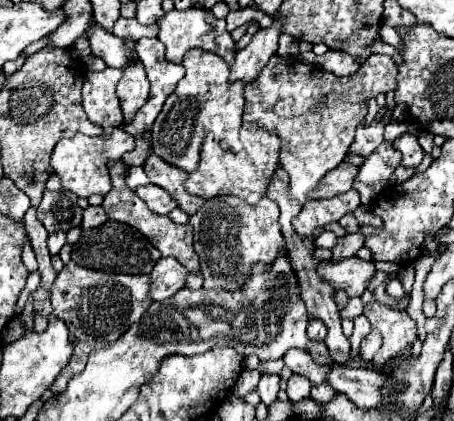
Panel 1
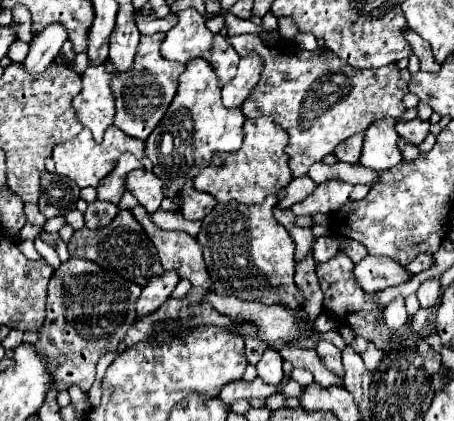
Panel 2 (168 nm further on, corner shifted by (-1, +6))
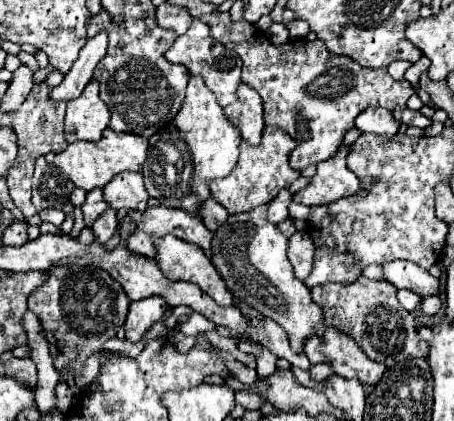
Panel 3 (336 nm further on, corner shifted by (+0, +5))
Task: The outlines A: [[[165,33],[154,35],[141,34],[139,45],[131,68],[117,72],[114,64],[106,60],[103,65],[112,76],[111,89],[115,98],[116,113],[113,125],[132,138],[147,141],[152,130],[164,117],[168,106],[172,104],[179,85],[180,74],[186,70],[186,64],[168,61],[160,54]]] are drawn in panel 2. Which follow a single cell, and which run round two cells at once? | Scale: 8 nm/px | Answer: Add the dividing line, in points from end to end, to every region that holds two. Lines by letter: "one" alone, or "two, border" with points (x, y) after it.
A: one

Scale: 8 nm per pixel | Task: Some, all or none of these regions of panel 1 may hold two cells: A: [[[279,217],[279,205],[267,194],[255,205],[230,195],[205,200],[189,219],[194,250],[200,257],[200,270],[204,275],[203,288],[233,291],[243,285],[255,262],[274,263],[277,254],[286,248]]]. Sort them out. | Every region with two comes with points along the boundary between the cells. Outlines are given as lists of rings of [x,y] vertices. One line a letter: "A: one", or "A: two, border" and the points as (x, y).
A: one

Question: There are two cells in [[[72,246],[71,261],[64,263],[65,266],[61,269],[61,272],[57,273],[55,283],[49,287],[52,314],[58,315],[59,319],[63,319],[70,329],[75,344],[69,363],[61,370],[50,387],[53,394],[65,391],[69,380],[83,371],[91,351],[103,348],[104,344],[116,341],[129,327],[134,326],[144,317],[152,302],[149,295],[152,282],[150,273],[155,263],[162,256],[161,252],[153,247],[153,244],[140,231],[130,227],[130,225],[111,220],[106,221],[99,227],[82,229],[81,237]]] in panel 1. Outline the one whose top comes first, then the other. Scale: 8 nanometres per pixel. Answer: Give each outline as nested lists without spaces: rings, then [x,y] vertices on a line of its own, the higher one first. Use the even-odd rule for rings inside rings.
[[[108,220],[99,227],[82,229],[81,237],[72,245],[71,260],[80,267],[107,273],[150,274],[162,256],[140,231],[130,225]]]
[[[72,260],[64,265],[57,273],[55,283],[49,287],[50,302],[52,314],[63,319],[70,329],[75,348],[69,363],[50,387],[53,394],[65,391],[69,380],[83,371],[91,351],[116,341],[144,317],[152,302],[149,295],[152,282],[150,274],[107,273],[80,267]]]

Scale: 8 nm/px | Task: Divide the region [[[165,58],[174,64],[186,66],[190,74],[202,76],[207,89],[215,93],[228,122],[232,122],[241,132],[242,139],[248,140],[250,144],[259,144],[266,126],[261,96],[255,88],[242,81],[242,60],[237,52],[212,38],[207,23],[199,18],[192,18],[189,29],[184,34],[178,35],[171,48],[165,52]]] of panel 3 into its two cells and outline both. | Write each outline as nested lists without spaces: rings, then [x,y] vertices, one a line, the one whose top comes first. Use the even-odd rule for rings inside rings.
[[[192,18],[189,29],[184,34],[178,35],[171,48],[165,52],[165,58],[174,64],[186,66],[190,74],[202,76],[207,89],[215,93],[217,102],[222,108],[235,102],[236,91],[242,81],[242,60],[237,52],[211,37],[207,23],[199,18]]]
[[[239,83],[236,91],[236,100],[223,108],[228,122],[232,122],[241,132],[242,139],[250,144],[259,144],[265,128],[263,119],[262,99],[255,88]]]

